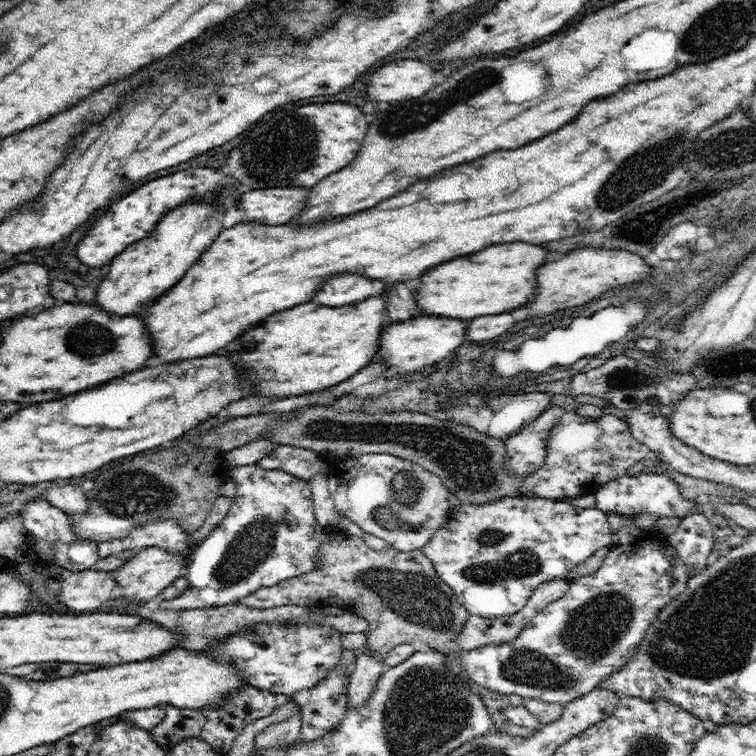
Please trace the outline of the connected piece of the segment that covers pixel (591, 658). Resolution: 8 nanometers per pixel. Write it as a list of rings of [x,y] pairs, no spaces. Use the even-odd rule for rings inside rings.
[[[630,517],[632,522],[629,527],[622,526],[619,533],[611,537],[609,551],[592,576],[570,582],[568,592],[536,614],[513,641],[499,645],[487,644],[464,651],[460,659],[462,674],[492,692],[515,694],[523,699],[540,699],[546,703],[560,703],[565,707],[569,702],[597,688],[613,672],[620,670],[636,654],[646,630],[656,620],[659,610],[673,599],[670,594],[674,584],[674,577],[670,573],[673,558],[666,536],[662,536],[655,527],[640,528],[635,523],[638,519]]]

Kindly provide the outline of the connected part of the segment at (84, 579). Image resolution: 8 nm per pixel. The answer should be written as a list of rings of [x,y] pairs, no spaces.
[[[86,569],[63,577],[58,602],[69,612],[98,612],[116,588],[114,572]]]

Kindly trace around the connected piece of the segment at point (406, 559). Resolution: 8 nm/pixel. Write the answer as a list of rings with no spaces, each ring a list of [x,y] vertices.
[[[328,525],[325,527],[324,540],[320,544],[314,563],[316,563],[316,568],[312,568],[310,572],[272,587],[261,587],[256,592],[248,594],[246,598],[238,600],[238,603],[252,608],[265,609],[286,605],[309,606],[310,603],[320,602],[327,598],[340,598],[344,601],[346,612],[354,612],[368,621],[368,628],[365,632],[372,634],[368,644],[365,644],[368,651],[376,651],[385,658],[386,653],[395,646],[420,640],[434,651],[444,654],[454,652],[449,649],[450,645],[455,645],[455,640],[459,637],[470,614],[460,604],[454,589],[438,577],[432,561],[424,554],[422,548],[400,552],[388,545],[386,550],[374,550],[364,542],[362,537],[348,534],[342,528]]]

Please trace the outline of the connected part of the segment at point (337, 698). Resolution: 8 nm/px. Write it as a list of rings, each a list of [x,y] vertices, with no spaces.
[[[338,665],[309,690],[311,696],[299,710],[302,722],[298,741],[325,738],[342,723],[348,707],[350,675],[345,666]]]

